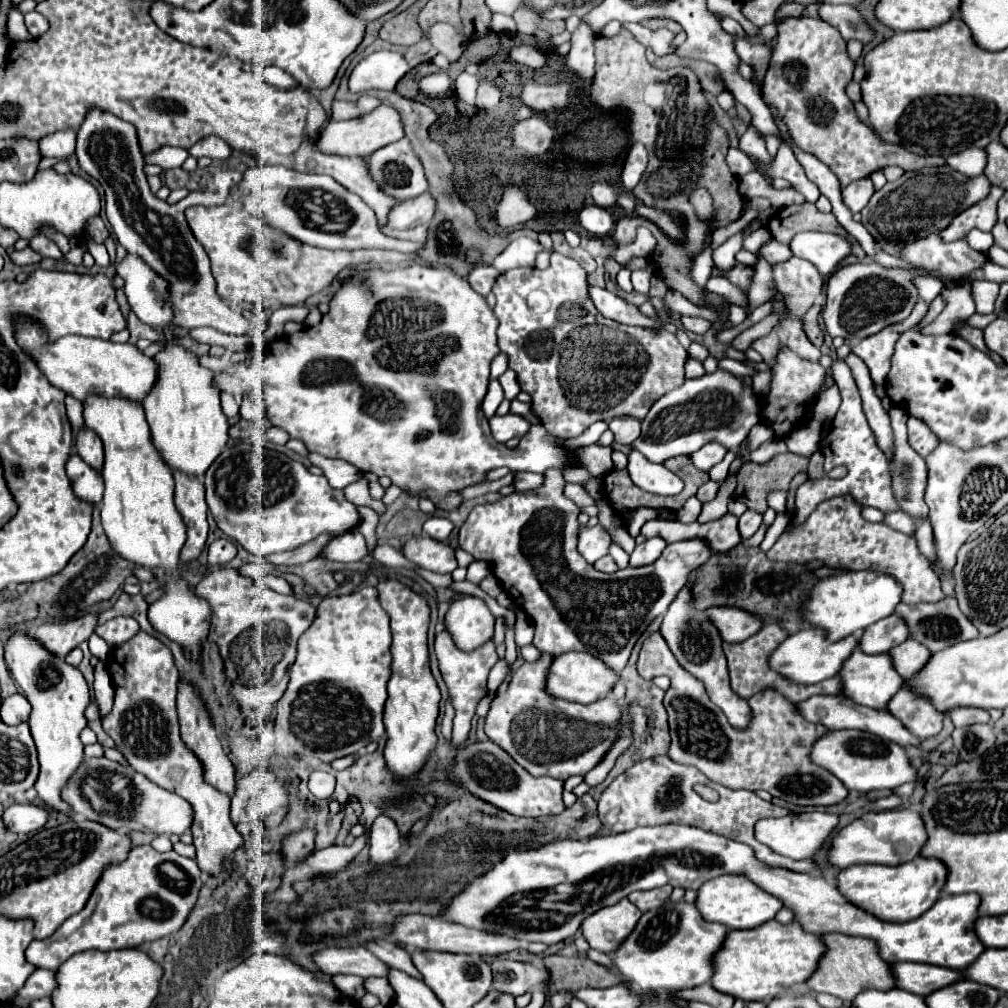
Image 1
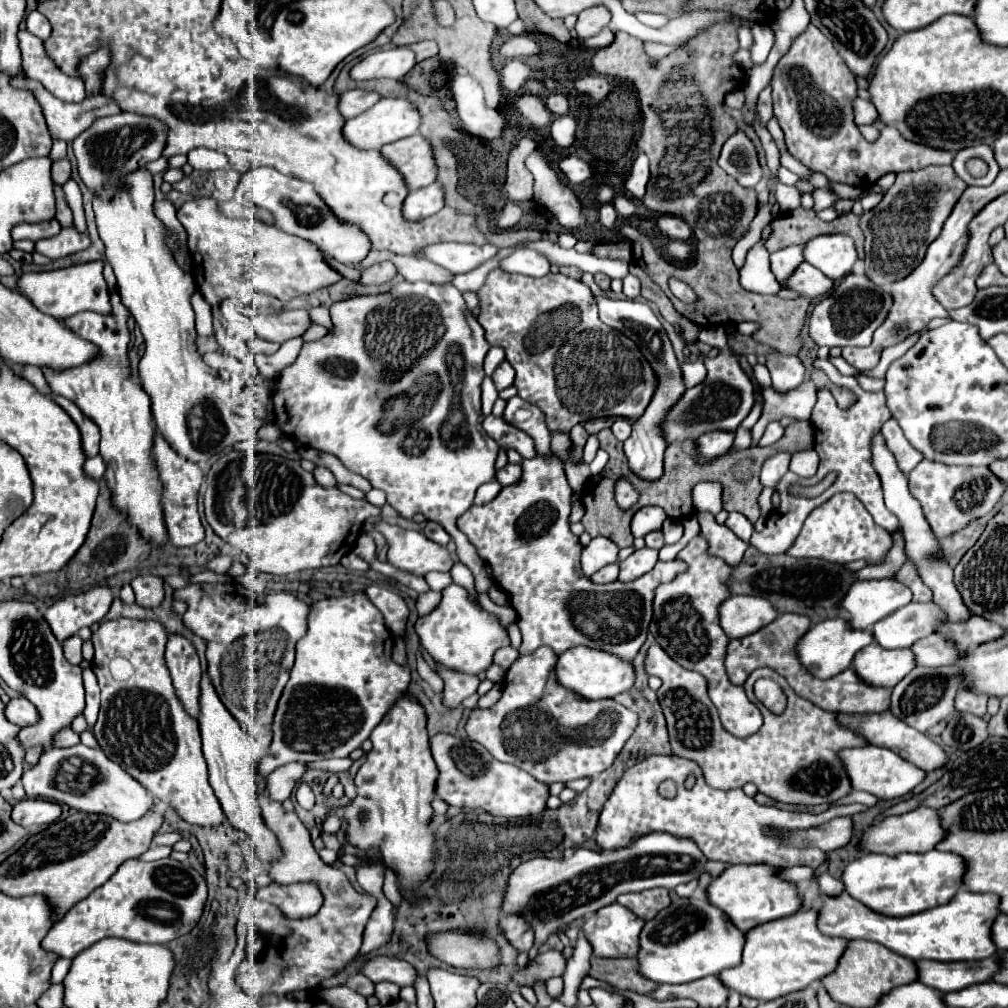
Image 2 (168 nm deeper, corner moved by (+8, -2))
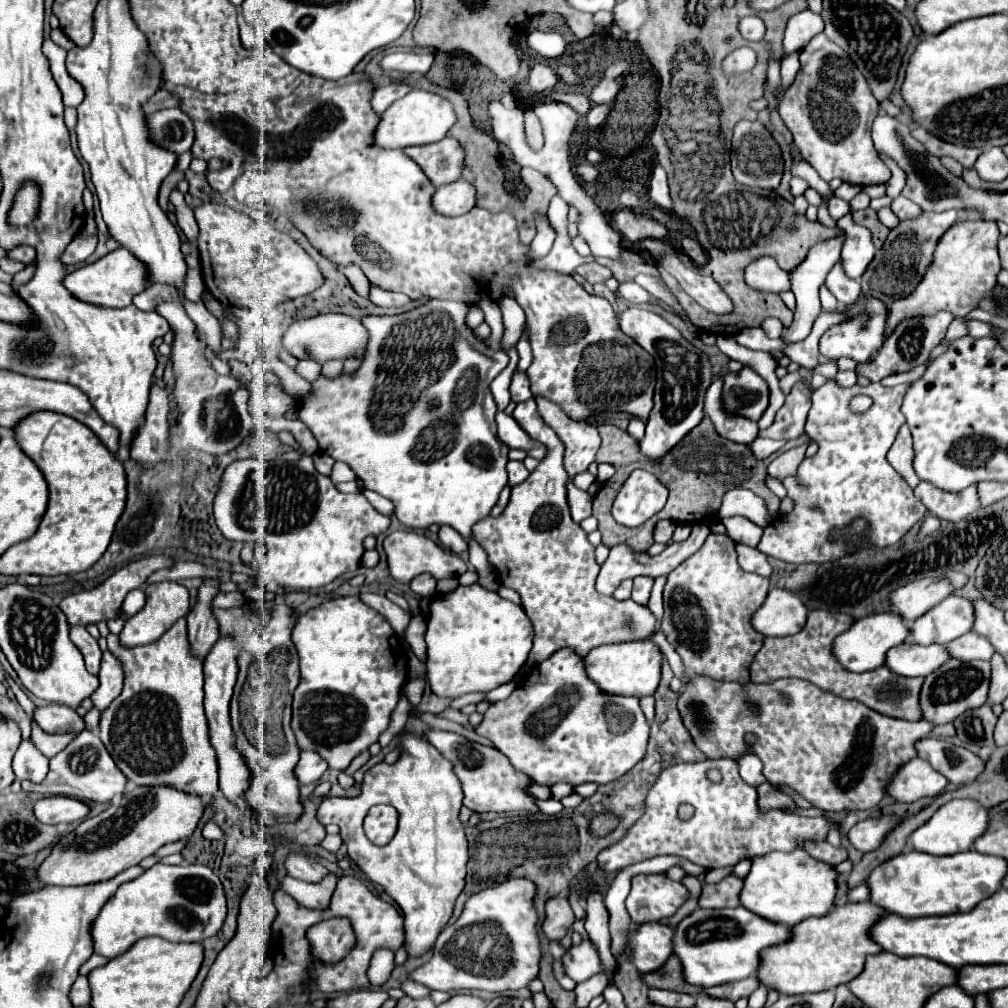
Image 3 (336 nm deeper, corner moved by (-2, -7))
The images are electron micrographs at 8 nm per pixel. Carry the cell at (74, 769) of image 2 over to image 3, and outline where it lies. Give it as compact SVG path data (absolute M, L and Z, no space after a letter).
M83 731L61 753L51 757L49 773L47 773L45 781L41 781L39 785L35 785L31 781L23 781L21 785L29 793L37 791L43 795L65 795L65 797L75 797L79 801L107 803L115 795L123 793L125 781L127 781L125 775L119 771L119 767L115 765L115 761L111 759L107 749L103 747L99 735L91 733L91 731Z

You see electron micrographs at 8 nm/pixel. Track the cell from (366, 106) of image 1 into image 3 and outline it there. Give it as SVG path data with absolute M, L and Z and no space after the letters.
M391 83L385 87L377 87L373 93L373 99L371 99L371 105L373 105L375 113L381 115L393 101L401 99L409 91L411 91L411 85L407 85L407 83Z

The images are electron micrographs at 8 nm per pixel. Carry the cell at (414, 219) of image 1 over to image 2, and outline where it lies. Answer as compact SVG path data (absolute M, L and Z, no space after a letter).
M433 182L431 186L409 192L403 202L401 214L405 220L417 222L427 216L433 216L441 208L443 208L443 194L441 194L441 188L437 186L437 182Z

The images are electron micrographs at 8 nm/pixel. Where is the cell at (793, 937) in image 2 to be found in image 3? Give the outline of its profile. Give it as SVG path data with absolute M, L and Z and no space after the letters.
M863 901L835 907L835 911L823 917L811 917L795 925L795 939L791 939L791 943L771 947L771 951L763 955L763 967L757 971L759 981L785 995L819 993L841 983L849 983L859 975L859 971L863 971L867 955L883 951L881 945L871 941L869 931L885 915L887 911L883 907Z

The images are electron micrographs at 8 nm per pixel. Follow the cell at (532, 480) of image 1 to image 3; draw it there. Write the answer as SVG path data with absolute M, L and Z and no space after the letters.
M509 461L507 471L509 471L509 485L511 487L517 483L523 483L529 477L529 471L525 469L525 465L521 461Z

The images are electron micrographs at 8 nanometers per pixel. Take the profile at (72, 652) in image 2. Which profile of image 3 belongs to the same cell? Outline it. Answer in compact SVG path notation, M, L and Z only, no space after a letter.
M71 627L71 641L77 645L77 649L83 653L85 657L85 665L87 671L97 675L99 673L99 665L101 665L101 649L97 645L97 639L93 639L85 627Z

